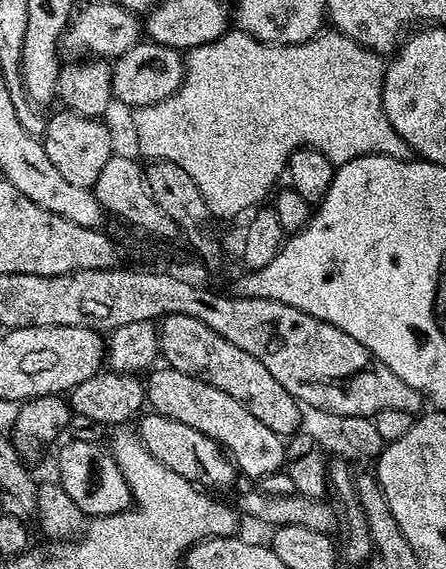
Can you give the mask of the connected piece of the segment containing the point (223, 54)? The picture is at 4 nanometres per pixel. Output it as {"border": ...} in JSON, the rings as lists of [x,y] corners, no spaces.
{"border":[[[230,28],[215,41],[188,51],[184,55],[184,60],[185,78],[181,81],[181,87],[170,98],[165,98],[153,106],[138,106],[132,111],[133,134],[137,137],[137,146],[141,149],[141,154],[145,160],[160,160],[179,164],[179,168],[183,168],[183,172],[187,172],[187,176],[191,176],[191,180],[195,180],[195,184],[199,184],[199,192],[203,192],[203,200],[214,219],[233,218],[236,214],[243,213],[244,210],[250,209],[249,211],[252,211],[258,204],[264,203],[270,197],[274,187],[278,185],[278,183],[276,184],[277,177],[286,173],[289,157],[292,156],[294,150],[301,147],[318,150],[333,163],[334,167],[341,166],[343,163],[356,158],[362,158],[365,154],[386,154],[395,160],[403,160],[404,162],[408,162],[414,157],[413,150],[405,143],[403,136],[399,136],[399,132],[395,132],[395,128],[391,128],[391,124],[385,119],[383,80],[385,79],[386,63],[383,61],[382,55],[375,50],[360,46],[355,40],[348,38],[346,34],[322,32],[309,42],[279,46],[261,42],[257,38],[252,38],[250,34],[244,34],[239,29]]]}

